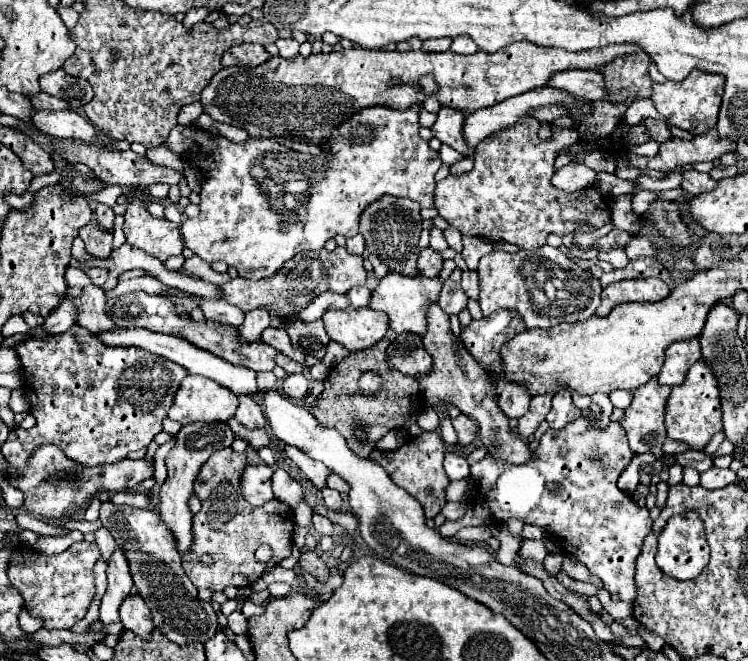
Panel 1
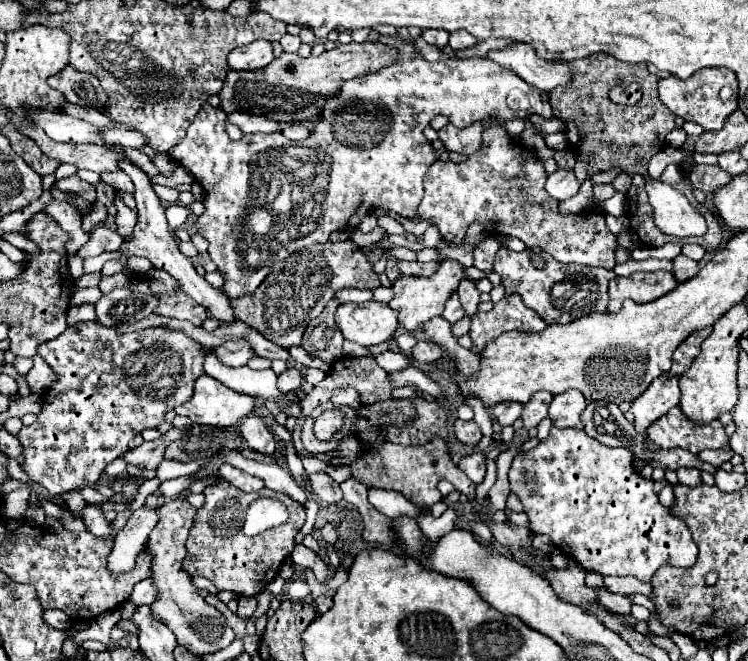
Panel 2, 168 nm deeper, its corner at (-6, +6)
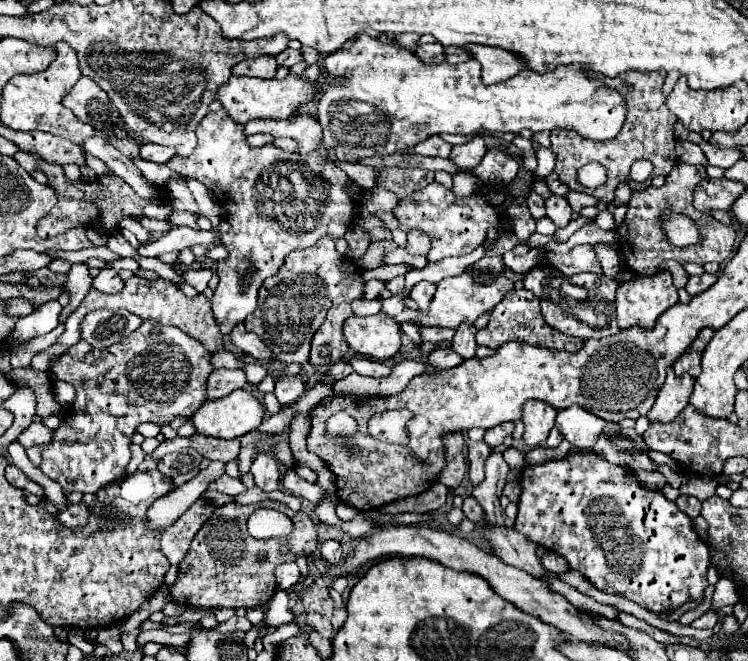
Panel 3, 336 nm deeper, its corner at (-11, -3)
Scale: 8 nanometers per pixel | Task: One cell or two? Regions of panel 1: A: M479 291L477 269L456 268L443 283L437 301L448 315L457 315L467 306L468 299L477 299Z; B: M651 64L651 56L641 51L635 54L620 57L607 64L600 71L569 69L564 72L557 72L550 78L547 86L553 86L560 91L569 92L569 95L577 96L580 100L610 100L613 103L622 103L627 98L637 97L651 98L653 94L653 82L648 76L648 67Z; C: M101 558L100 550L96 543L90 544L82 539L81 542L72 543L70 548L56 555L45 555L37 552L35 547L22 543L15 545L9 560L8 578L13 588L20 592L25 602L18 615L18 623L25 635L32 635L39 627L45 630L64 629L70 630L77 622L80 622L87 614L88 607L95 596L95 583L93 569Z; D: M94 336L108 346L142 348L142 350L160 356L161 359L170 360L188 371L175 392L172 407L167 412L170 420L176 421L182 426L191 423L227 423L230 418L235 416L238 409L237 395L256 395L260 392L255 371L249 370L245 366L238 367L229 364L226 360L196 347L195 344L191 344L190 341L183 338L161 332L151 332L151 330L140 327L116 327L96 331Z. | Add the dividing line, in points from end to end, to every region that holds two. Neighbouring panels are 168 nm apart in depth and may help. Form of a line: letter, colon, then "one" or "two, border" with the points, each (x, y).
A: two, border (463, 270), (460, 276), (460, 283), (465, 295), (469, 298)
B: two, border (600, 71), (604, 85), (610, 99)
C: two, border (25, 605), (27, 611), (38, 619), (40, 626)
D: two, border (188, 374), (199, 374), (214, 379), (236, 395)

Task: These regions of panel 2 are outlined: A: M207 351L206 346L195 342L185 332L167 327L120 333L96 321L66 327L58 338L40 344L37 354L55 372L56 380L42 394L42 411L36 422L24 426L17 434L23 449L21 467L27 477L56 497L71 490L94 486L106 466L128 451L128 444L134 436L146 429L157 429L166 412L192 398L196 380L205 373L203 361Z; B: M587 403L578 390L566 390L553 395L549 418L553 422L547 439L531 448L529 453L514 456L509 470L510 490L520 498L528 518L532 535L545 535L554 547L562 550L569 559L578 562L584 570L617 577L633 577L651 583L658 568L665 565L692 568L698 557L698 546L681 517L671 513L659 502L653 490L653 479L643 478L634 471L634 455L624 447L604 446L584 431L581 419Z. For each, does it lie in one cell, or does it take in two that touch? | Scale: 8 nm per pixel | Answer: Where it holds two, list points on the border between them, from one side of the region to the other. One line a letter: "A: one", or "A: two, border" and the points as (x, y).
A: one
B: two, border (553, 427), (576, 427), (583, 429)

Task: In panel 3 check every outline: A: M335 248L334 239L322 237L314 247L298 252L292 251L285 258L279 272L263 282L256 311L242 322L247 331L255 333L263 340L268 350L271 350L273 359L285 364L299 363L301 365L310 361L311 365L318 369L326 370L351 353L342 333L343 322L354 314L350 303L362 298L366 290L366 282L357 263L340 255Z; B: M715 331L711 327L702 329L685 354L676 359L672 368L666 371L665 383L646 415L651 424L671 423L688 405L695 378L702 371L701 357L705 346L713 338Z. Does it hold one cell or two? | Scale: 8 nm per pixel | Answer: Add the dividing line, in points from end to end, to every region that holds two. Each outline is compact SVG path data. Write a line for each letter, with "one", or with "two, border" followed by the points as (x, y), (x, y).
A: two, border (349, 304), (340, 302), (332, 305), (326, 311), (322, 323), (310, 340), (309, 360)
B: two, border (673, 368), (673, 371), (678, 375), (688, 373), (694, 378)

